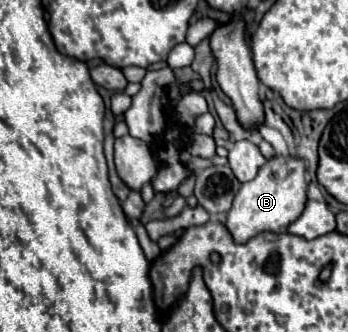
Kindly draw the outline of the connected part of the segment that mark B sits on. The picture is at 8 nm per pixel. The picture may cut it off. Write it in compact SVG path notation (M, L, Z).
M275 156L267 160L259 174L251 180L241 184L239 192L235 194L233 206L227 212L225 228L233 236L237 244L245 244L259 232L283 232L291 220L297 220L307 202L307 182L305 182L305 164L293 156Z

